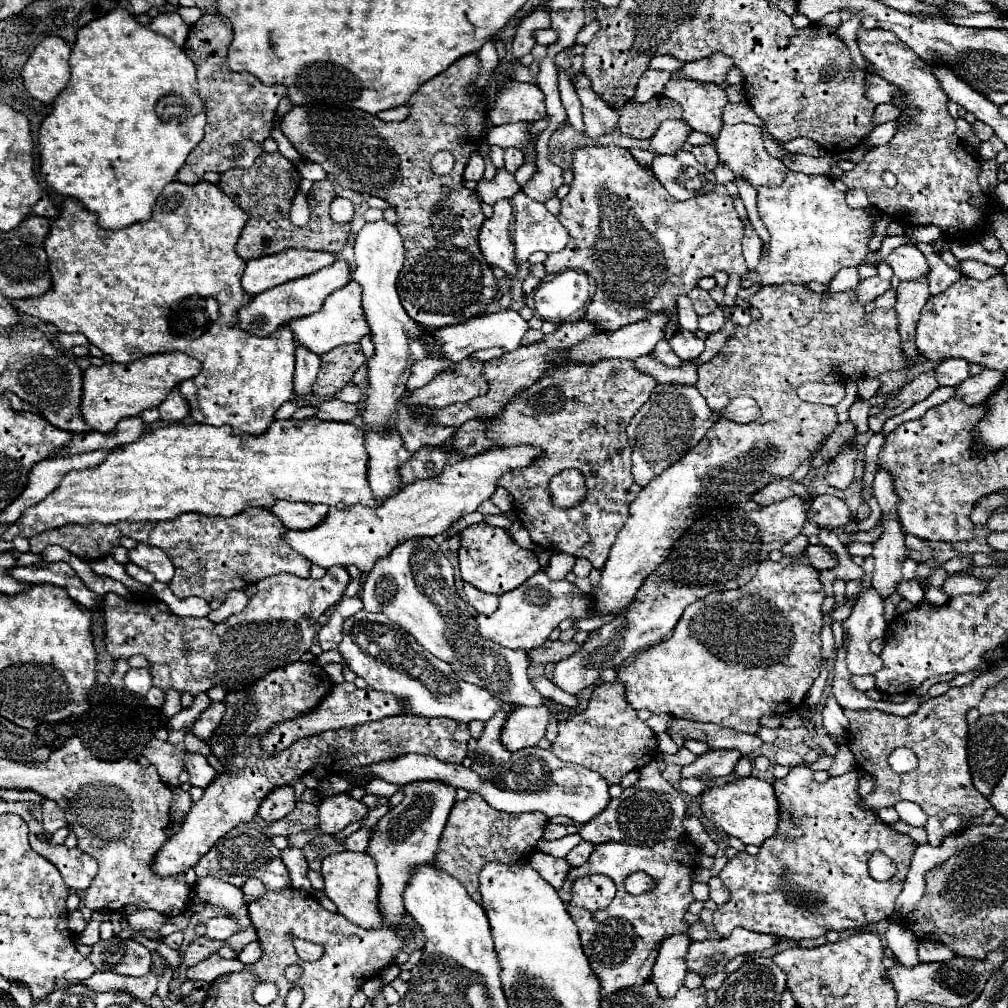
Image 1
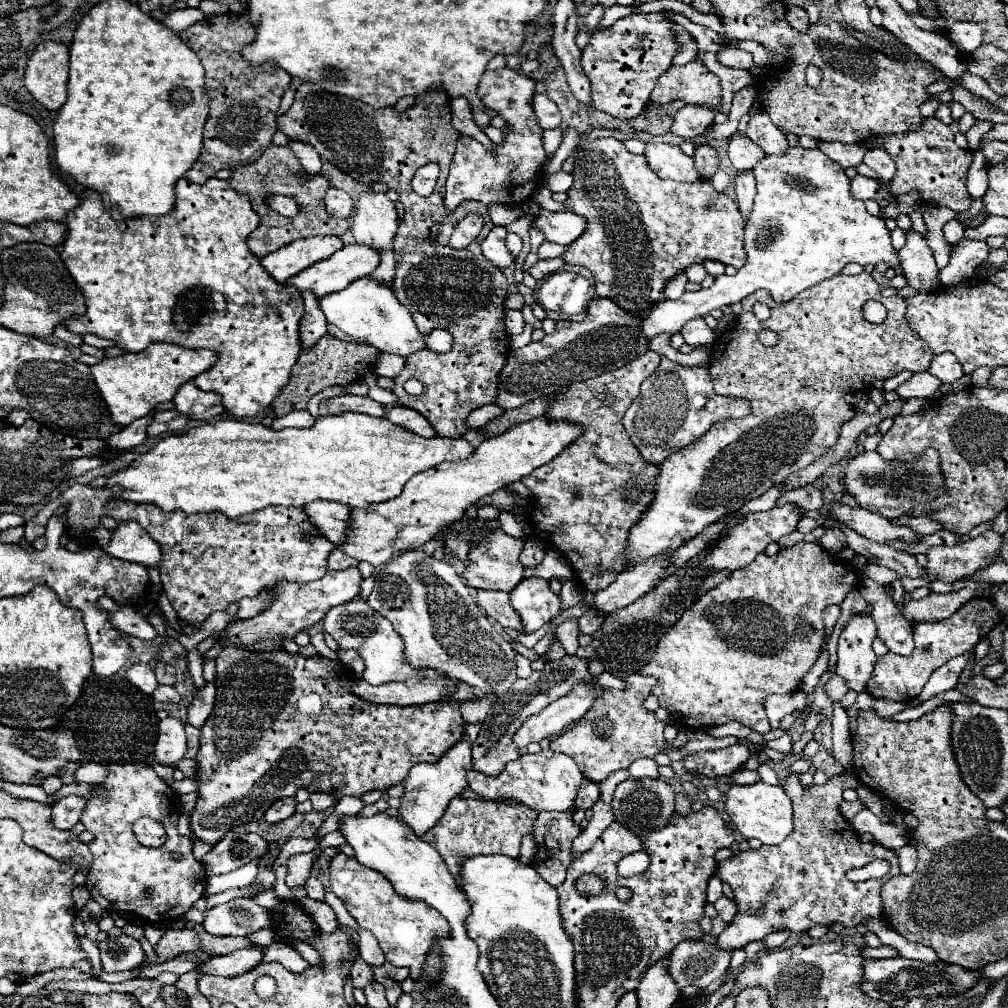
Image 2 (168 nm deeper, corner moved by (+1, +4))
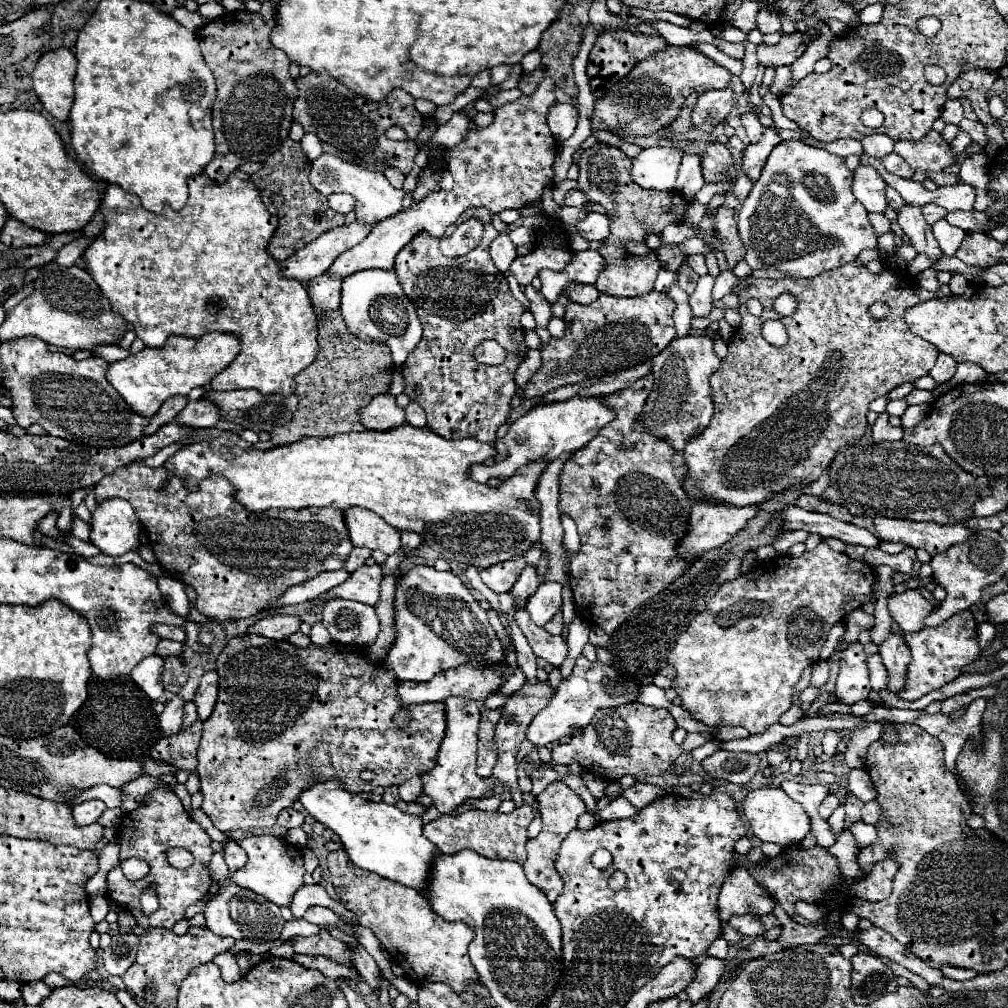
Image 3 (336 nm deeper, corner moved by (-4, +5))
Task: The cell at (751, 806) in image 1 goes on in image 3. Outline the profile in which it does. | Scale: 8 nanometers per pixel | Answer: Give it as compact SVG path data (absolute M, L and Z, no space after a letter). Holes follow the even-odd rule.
M768 787L768 789L758 789L758 791L748 793L748 797L744 801L744 815L752 827L752 833L760 841L770 841L770 843L776 843L782 847L798 845L810 831L810 819L808 819L808 813L804 811L804 807L800 803L796 803L794 799L790 799L778 787Z

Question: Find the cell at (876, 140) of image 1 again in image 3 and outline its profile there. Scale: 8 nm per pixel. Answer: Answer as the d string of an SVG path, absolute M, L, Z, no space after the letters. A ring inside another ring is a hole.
M964 71L949 87L946 99L966 98L970 101L976 117L984 125L998 125L996 119L988 113L988 99L986 91L996 81L994 71Z

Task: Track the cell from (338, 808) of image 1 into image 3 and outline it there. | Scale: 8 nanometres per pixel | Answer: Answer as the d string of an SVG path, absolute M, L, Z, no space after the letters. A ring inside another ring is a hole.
M398 801L398 809L404 811L404 813L410 813L410 815L418 815L422 817L426 813L426 807L420 805L420 803L406 803L406 801Z

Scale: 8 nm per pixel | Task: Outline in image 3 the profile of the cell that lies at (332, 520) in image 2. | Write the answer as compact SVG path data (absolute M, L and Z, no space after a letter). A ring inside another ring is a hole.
M352 507L344 511L348 535L354 543L354 547L368 547L378 549L386 555L394 555L402 549L400 543L400 531L388 525L382 517L368 509Z

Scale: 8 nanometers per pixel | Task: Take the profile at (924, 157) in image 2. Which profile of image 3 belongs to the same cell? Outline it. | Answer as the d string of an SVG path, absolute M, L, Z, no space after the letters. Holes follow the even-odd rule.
M930 131L920 141L896 141L894 151L914 169L924 171L938 185L954 185L958 183L958 175L948 175L942 169L956 165L956 157L950 151L950 145L944 143L942 135Z

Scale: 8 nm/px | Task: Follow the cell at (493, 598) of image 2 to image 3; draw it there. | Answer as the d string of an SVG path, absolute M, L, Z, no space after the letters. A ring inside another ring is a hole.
M524 609L520 613L514 611L514 621L522 629L524 637L528 639L532 651L538 657L546 659L554 667L560 667L564 663L564 659L568 657L568 645L560 635L552 637L544 631L544 627L536 627L536 623L532 623L528 611L524 611Z

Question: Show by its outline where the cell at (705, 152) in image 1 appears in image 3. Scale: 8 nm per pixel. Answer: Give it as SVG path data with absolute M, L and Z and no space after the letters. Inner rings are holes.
M722 143L708 145L700 159L702 159L702 175L704 175L706 183L732 181L736 177L734 159L726 145L722 145Z

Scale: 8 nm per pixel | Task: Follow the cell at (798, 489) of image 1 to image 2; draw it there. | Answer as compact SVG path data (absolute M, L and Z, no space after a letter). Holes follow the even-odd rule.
M807 484L807 486L799 486L793 490L785 490L785 494L781 494L777 498L777 506L783 506L787 502L795 502L799 504L803 510L819 510L823 506L823 498L821 498L821 490L815 484Z

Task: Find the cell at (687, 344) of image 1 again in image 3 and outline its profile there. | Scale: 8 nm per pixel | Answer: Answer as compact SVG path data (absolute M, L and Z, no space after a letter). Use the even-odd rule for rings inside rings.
M702 275L698 281L696 291L690 295L690 307L694 317L704 317L710 313L712 309L712 287L714 287L714 279L712 275Z

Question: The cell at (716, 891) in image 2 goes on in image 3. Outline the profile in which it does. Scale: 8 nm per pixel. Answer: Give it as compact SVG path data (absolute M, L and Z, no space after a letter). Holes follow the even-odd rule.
M736 867L722 885L718 911L724 923L728 923L728 919L734 915L746 913L754 917L764 917L774 911L774 899L766 893L762 885L754 881L754 877L744 867Z

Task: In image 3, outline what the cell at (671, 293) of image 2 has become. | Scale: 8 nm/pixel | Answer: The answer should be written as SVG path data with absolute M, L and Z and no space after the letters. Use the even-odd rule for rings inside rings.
M660 269L656 277L656 287L654 287L654 289L656 289L656 291L668 291L668 287L670 287L676 279L678 279L676 273L672 273L672 271L668 271L668 269Z

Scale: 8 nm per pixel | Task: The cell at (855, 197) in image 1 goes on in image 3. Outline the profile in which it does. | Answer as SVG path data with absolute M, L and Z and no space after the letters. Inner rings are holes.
M860 163L854 169L854 183L852 183L854 195L870 213L884 213L884 209L888 207L884 187L886 187L884 179L872 165Z

